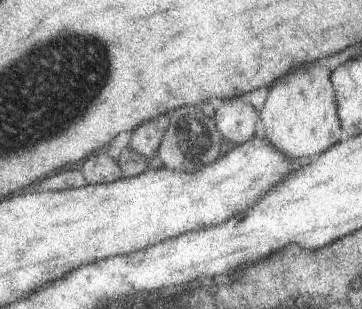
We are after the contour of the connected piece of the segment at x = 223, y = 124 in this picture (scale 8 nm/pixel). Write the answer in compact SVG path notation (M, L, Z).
M240 97L227 99L216 111L215 117L224 138L237 145L255 138L262 114L255 106Z

